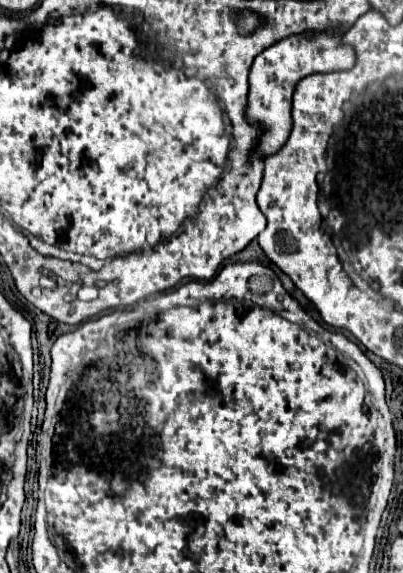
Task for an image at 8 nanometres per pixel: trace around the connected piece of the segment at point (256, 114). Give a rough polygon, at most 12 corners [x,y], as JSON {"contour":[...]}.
{"contour":[[338,30],[274,42],[248,74],[246,120],[262,134],[264,160],[292,130],[292,92],[302,78],[354,68]]}

